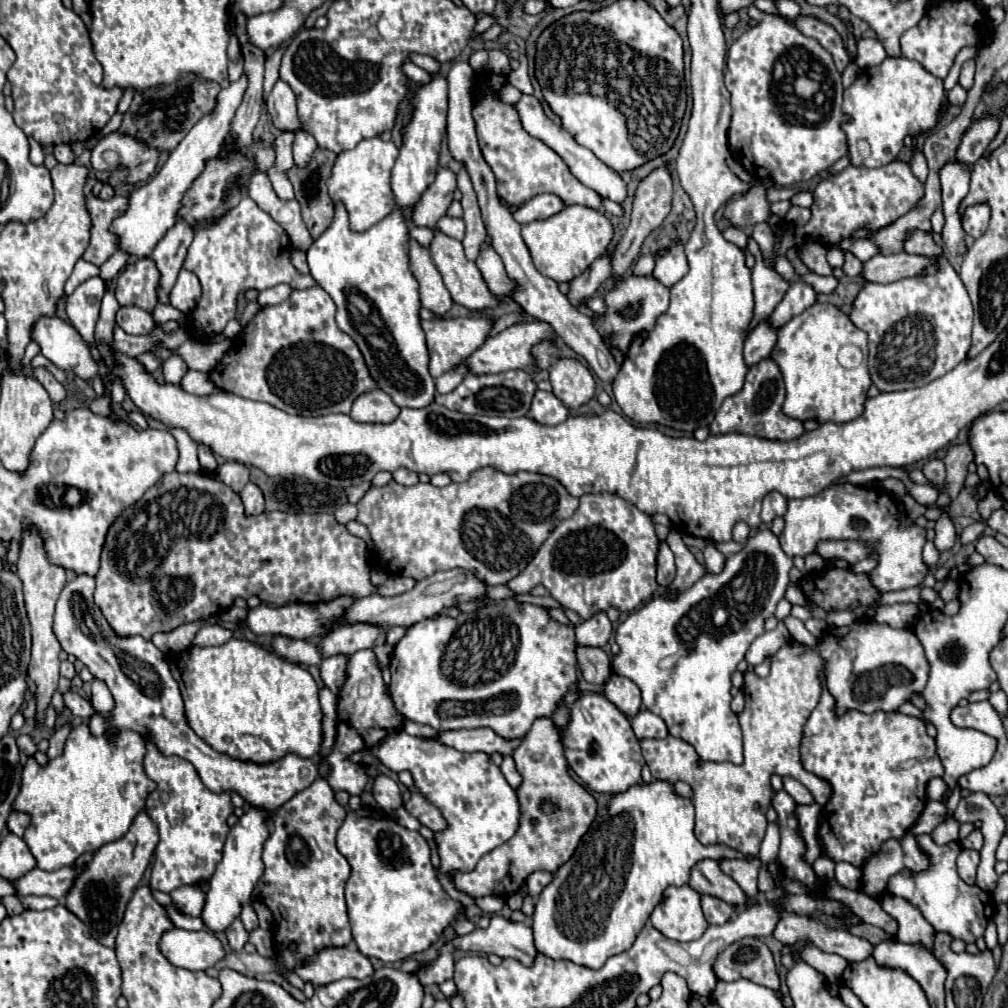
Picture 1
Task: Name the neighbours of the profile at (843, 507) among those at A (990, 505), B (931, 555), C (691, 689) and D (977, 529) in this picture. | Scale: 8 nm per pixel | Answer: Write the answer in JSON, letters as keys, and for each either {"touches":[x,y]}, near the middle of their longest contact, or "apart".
{"A":"apart","B":{"touches":[922,557]},"C":{"touches":[783,550]},"D":"apart"}

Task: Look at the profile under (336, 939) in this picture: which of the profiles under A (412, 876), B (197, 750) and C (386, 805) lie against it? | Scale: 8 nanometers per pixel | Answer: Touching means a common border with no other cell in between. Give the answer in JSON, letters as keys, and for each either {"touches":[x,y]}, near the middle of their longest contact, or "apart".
{"A":{"touches":[348,877]},"B":{"touches":[297,793]},"C":"apart"}

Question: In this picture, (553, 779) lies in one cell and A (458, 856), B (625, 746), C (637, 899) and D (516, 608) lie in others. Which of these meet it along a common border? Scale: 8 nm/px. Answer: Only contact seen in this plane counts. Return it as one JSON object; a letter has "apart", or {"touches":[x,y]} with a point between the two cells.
{"A":{"touches":[499,844]},"B":{"touches":[563,750]},"C":{"touches":[577,845]},"D":{"touches":[533,722]}}

